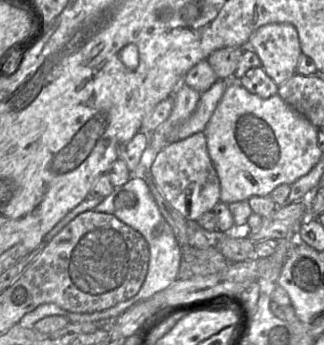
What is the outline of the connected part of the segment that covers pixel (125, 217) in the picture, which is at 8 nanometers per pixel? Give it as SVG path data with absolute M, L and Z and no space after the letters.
M133 175L124 185L114 187L112 193L104 198L104 200L93 210L116 216L123 223L141 233L147 241L149 247L148 272L141 289L134 297L120 302L106 310L93 313L73 313L62 309L53 303L41 304L22 317L19 322L22 327L33 328L36 322L50 315L64 316L71 323L90 322L109 323L110 325L116 317L124 313L133 305L151 298L154 294L166 289L178 279L177 276L181 263L182 248L178 244L171 226L162 216L150 191L147 178Z

